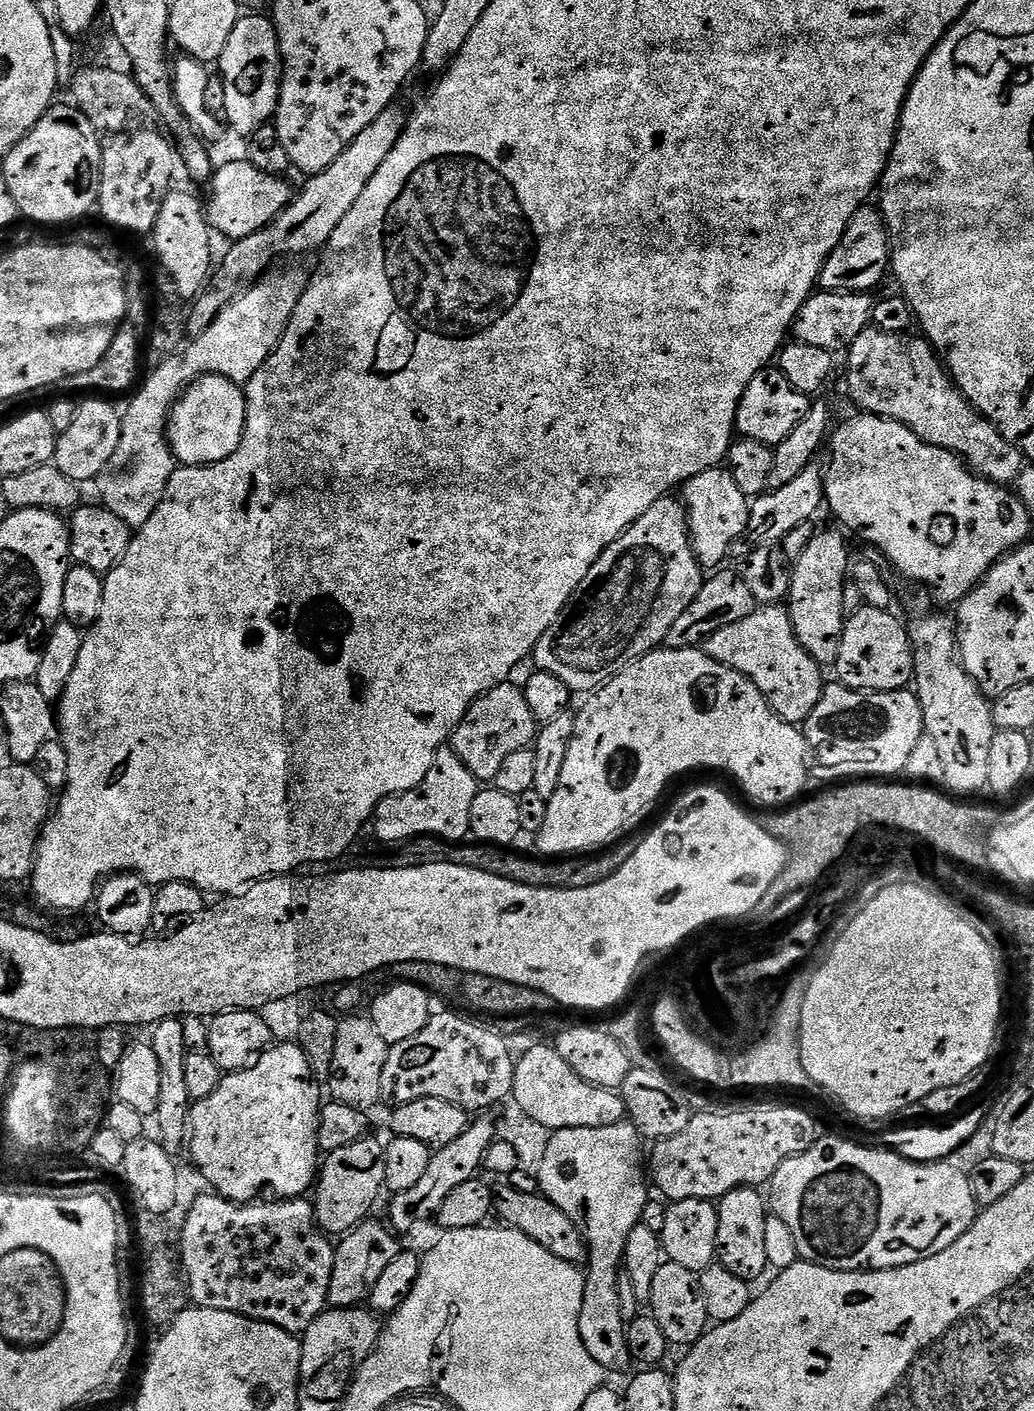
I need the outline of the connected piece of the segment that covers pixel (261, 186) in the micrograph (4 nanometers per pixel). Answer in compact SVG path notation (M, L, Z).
M246 158L232 160L215 169L210 187L207 189L206 215L208 223L217 233L228 236L229 241L241 240L268 224L276 223L284 209L292 203L294 188L287 184L284 176L271 176Z

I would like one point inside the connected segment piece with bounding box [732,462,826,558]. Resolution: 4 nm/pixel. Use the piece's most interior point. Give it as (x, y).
(772, 516)

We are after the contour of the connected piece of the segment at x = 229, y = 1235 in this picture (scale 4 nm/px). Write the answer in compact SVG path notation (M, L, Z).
M207 1194L200 1196L188 1208L188 1217L184 1220L184 1229L178 1232L178 1252L182 1263L189 1301L197 1308L213 1308L226 1310L239 1316L246 1316L250 1320L261 1320L267 1324L278 1326L282 1330L293 1334L302 1334L310 1325L322 1315L329 1307L328 1291L330 1278L334 1274L336 1250L328 1233L321 1230L316 1222L316 1206L308 1198L257 1198L249 1200L246 1204L236 1204L225 1196Z

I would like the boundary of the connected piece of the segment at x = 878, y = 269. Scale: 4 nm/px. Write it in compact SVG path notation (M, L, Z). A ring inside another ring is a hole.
M865 206L850 218L842 242L828 255L818 284L825 292L872 292L883 282L884 275L889 275L891 263L892 242L884 216L879 207Z

